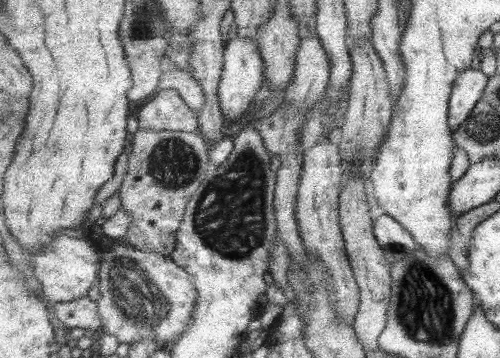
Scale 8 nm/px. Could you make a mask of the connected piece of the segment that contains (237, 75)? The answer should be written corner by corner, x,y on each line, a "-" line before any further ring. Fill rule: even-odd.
234,34
226,45
224,69
219,89
221,110
223,110
228,122
241,118
245,114
245,110
251,106
251,102
253,103
257,92
263,88
267,79
265,72
266,62
261,51
256,47
255,38
239,38

